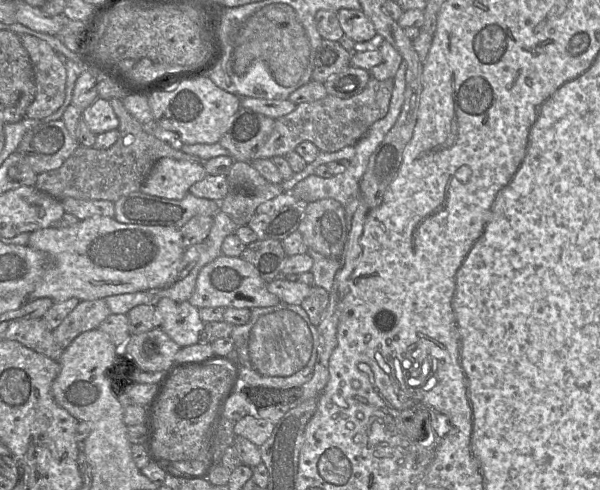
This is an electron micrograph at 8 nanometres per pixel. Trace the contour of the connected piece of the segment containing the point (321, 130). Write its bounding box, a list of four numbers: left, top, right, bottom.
[254,77,394,160]

